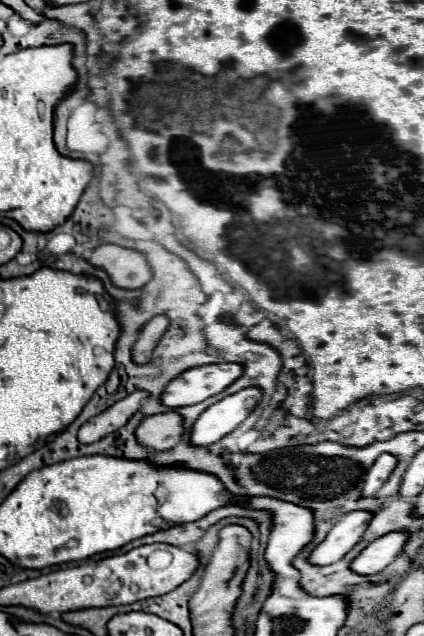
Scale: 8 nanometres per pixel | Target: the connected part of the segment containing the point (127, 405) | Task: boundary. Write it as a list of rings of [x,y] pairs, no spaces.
[[[133,391],[131,395],[127,395],[125,399],[121,399],[119,403],[111,405],[107,411],[95,415],[93,419],[89,419],[77,433],[77,439],[81,443],[95,443],[101,437],[117,431],[119,427],[123,427],[129,417],[139,409],[139,403],[147,397],[145,391]]]

